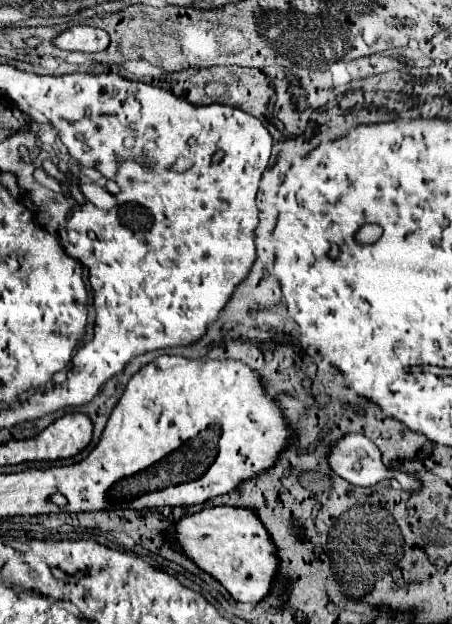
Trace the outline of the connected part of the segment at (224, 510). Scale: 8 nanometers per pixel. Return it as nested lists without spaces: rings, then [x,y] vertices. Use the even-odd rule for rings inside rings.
[[[232,506],[204,508],[180,518],[166,536],[172,550],[184,554],[200,570],[216,578],[242,604],[258,604],[270,592],[278,574],[280,562],[276,558],[276,546],[254,510]]]

